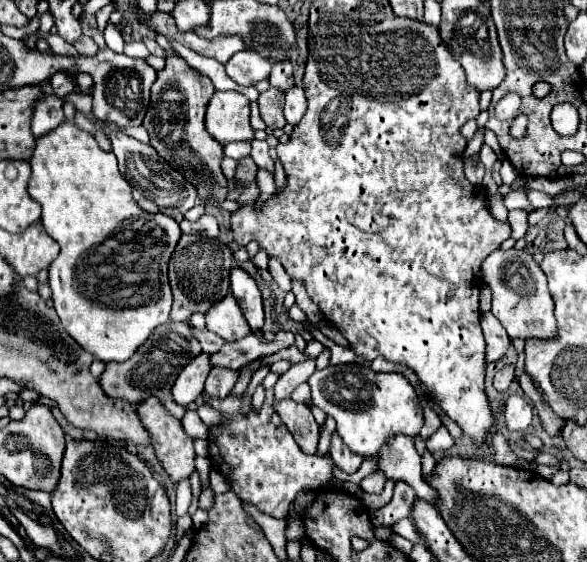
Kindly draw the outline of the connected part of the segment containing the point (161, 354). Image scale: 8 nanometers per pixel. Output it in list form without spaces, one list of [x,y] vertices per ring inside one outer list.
[[[168,321],[154,329],[144,345],[136,349],[136,353],[122,363],[106,363],[104,373],[100,375],[100,387],[108,397],[130,401],[132,405],[140,405],[148,397],[158,397],[162,405],[170,411],[172,417],[182,419],[186,413],[186,407],[176,405],[172,399],[172,385],[178,377],[178,373],[202,351],[198,341],[192,337],[192,331],[186,323],[174,323]]]

